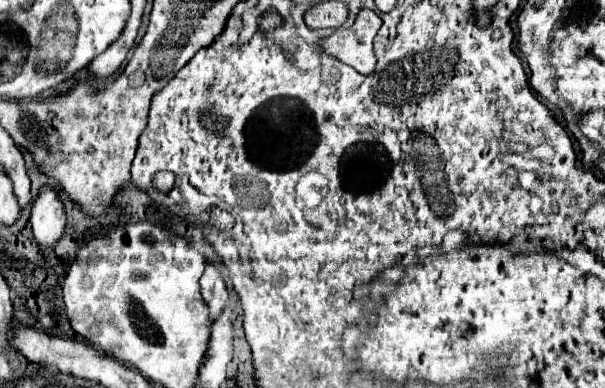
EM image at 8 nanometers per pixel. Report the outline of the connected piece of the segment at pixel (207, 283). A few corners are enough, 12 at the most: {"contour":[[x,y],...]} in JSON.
{"contour":[[207,265],[201,293],[211,319],[227,303],[227,283],[219,269]]}

